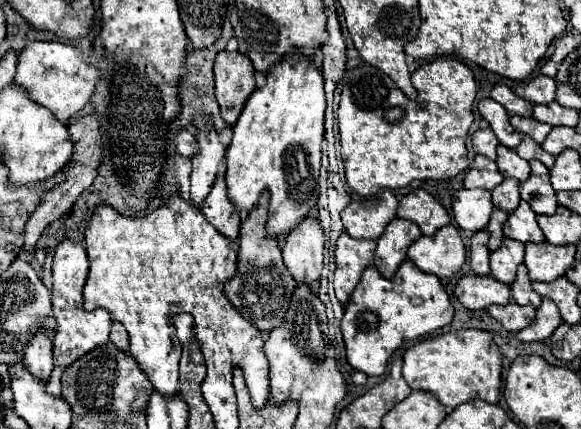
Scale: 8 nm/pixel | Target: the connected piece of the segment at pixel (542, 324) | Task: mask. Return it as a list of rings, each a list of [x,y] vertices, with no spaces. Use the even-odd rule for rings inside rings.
[[[544,299],[542,305],[536,309],[534,321],[526,329],[516,333],[516,337],[524,343],[544,341],[544,339],[552,337],[552,333],[558,329],[560,323],[562,323],[562,317],[560,317],[558,307],[552,303],[552,299]]]

